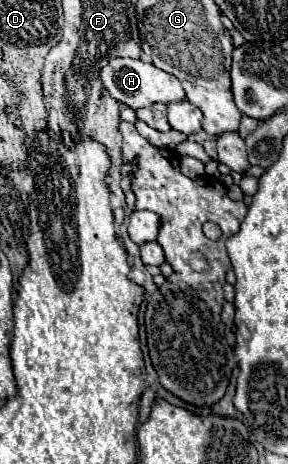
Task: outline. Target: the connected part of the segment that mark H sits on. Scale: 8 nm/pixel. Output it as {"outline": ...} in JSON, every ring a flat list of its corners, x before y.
{"outline":[[112,58,110,64,100,70,100,80,114,100,130,106,132,110,146,108,154,102,168,104,174,100,184,100,184,90,182,90,182,84,178,82,178,78,156,68,150,62,142,62,142,60,134,60,134,58]]}

